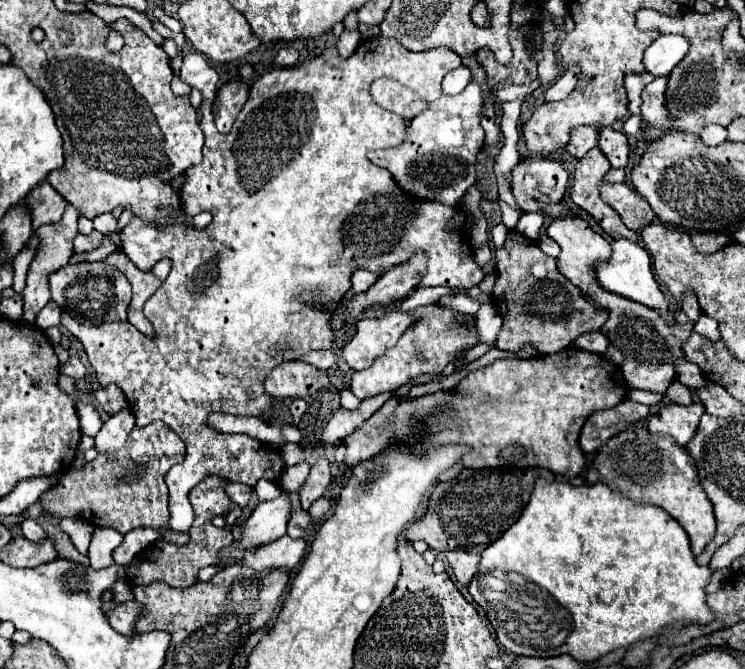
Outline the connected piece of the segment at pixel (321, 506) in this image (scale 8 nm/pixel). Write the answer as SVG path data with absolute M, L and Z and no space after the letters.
M319 497L313 505L311 505L311 509L309 509L309 515L313 517L313 519L323 519L325 517L325 513L331 509L331 501L327 499L327 497Z

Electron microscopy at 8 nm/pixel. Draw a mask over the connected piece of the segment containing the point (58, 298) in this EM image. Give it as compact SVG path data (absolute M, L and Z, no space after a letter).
M97 261L97 263L77 263L61 267L49 275L51 299L63 307L73 319L83 325L103 325L109 321L127 321L127 307L131 303L131 285L121 275L119 269Z

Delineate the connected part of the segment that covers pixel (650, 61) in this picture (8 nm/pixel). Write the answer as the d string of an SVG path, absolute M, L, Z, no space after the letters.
M661 35L653 45L645 51L643 67L647 73L655 77L669 75L671 69L687 55L689 41L681 35Z

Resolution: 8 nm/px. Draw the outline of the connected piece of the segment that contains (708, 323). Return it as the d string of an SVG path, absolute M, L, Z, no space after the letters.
M701 315L701 319L695 323L695 331L697 331L699 335L707 337L707 339L709 339L709 341L713 341L713 343L721 339L715 319L711 319L711 317L707 317L707 315Z

